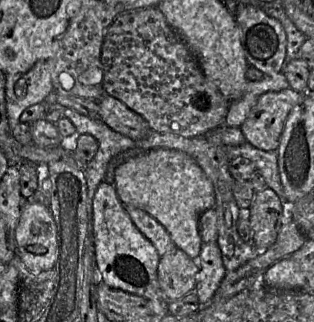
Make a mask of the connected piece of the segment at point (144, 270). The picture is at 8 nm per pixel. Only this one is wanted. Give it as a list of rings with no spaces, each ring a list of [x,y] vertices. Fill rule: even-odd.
[[[103,180],[92,201],[95,264],[109,287],[154,299],[161,297],[157,279],[160,256],[154,245],[139,231],[119,199],[114,184]]]

